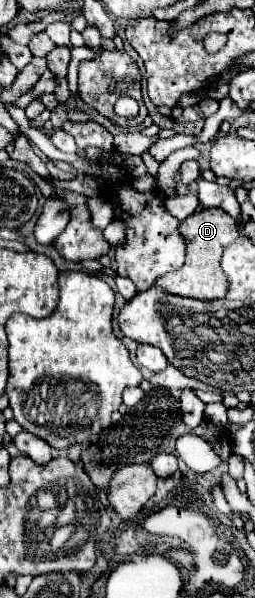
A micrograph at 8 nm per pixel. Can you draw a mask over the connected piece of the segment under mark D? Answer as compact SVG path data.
M202 209L192 213L180 223L180 233L186 243L186 263L168 275L162 275L156 279L156 285L162 287L170 295L180 295L180 297L192 297L200 301L212 301L228 291L228 281L222 275L220 269L220 257L222 257L222 247L230 245L238 237L238 227L236 221L222 209Z

